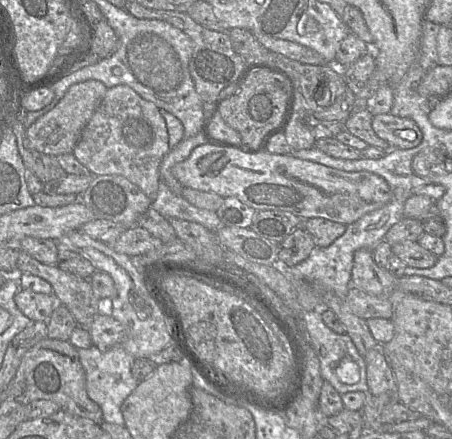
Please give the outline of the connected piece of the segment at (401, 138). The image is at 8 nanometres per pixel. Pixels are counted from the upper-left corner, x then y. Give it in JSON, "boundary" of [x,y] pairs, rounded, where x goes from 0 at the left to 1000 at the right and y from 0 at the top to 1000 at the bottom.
{"boundary":[[[863,257],[834,260],[823,269],[830,305],[863,328],[865,337],[909,339],[925,333],[936,305],[907,269],[872,264]]]}

